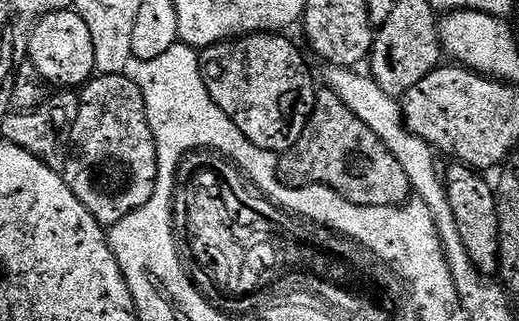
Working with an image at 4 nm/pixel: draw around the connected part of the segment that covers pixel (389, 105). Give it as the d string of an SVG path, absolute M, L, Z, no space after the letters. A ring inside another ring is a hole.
M329 66L323 70L325 71L324 80L328 83L325 85L353 114L362 118L362 122L366 122L366 126L370 126L374 134L378 134L378 138L390 150L390 154L394 154L394 158L398 160L398 166L402 166L413 193L424 199L423 207L434 218L436 230L442 230L442 226L446 226L446 218L454 218L454 210L450 210L450 198L444 189L441 173L439 171L436 173L435 158L437 157L434 155L434 150L425 140L415 136L405 126L401 101L395 96L386 94L382 86L374 83L371 75L364 73L363 76L360 70Z

